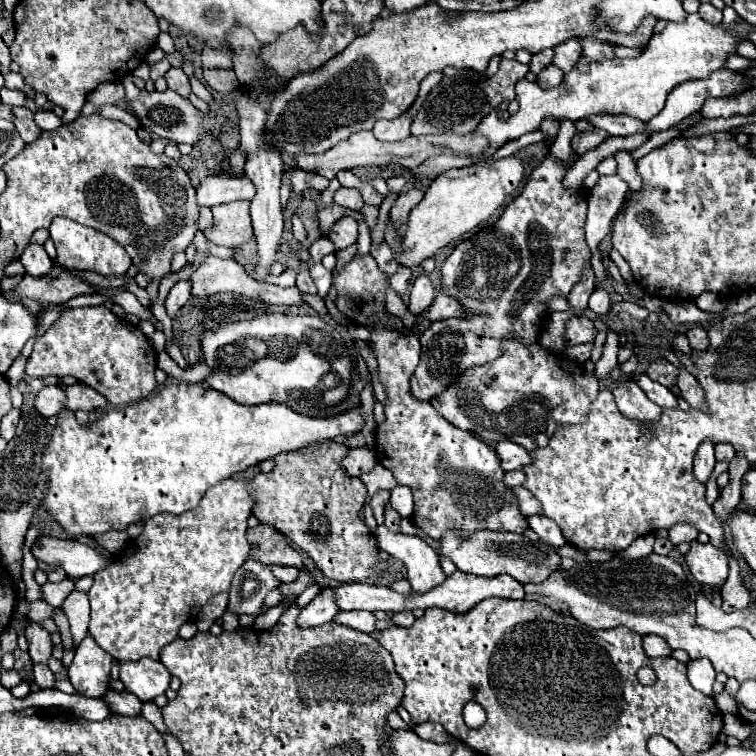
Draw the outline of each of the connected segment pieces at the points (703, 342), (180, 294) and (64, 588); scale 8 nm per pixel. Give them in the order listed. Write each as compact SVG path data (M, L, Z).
M690 329L686 335L688 335L690 345L692 345L694 351L704 351L704 349L708 349L710 341L708 341L708 335L706 335L706 329Z
M190 279L178 281L178 283L170 289L170 293L168 293L168 297L166 297L166 311L168 311L168 315L172 317L174 313L178 313L178 309L180 309L188 299L190 299Z
M64 579L60 583L46 583L42 589L44 589L44 601L52 607L58 607L74 591L74 583L70 579Z

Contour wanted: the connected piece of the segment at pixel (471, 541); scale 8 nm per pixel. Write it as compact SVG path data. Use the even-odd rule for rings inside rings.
M478 531L464 539L460 533L446 533L440 545L440 555L446 555L454 561L460 571L494 577L500 573L508 573L520 583L542 583L560 567L560 555L552 545L546 543L532 543L524 535L516 533L498 533L498 531Z

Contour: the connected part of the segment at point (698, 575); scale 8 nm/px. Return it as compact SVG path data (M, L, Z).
M690 543L690 551L686 553L686 565L694 579L704 585L722 585L728 579L728 559L726 553L714 549L714 545Z

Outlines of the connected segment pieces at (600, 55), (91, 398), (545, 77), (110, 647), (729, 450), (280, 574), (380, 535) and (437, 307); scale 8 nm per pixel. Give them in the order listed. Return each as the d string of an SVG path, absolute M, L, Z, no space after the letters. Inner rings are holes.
M584 37L580 39L582 45L582 57L576 63L576 69L582 73L588 73L590 63L598 63L604 59L614 59L614 49L606 41L598 41L594 37Z
M74 383L70 387L66 387L66 407L70 411L86 411L86 413L92 413L96 409L104 409L108 405L108 401L94 389L90 389L88 385L82 385L82 383Z
M548 65L540 75L538 75L538 85L542 87L542 89L554 89L554 87L558 87L560 83L562 83L562 79L564 79L564 73L558 69L558 67L554 67L554 65Z
M220 481L218 485L210 487L198 507L190 509L188 513L160 513L148 519L144 523L142 535L120 553L126 557L114 559L114 563L94 575L94 585L88 591L92 605L90 633L108 655L112 655L116 661L138 661L142 657L158 659L160 649L178 637L182 623L196 619L200 607L212 595L230 589L230 581L236 569L246 561L250 553L250 543L246 541L246 519L252 513L254 501L250 501L246 485L248 481Z
M718 443L716 445L716 461L730 461L734 455L736 455L736 451L730 443Z
M270 565L272 575L280 581L280 583L292 583L298 577L298 569L296 567L288 567L288 565Z
M378 525L374 531L378 547L388 555L400 559L408 569L408 581L412 585L412 593L426 593L446 579L438 555L434 549L420 539L418 535L406 533L390 533L386 525Z
M438 293L436 301L432 303L430 311L428 311L428 319L430 321L438 321L438 319L448 319L448 317L462 317L464 309L462 305L458 305L458 301L454 301L448 293Z

